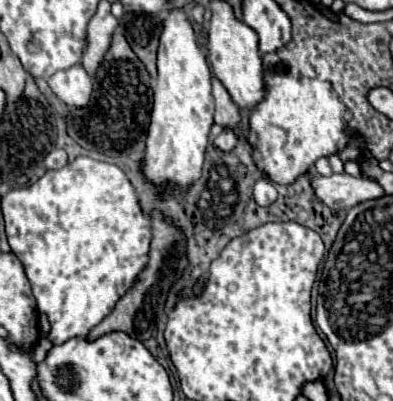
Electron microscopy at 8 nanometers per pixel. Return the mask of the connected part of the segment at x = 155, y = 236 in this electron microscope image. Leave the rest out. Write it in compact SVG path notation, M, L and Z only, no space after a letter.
M152 210L150 220L152 220L152 242L150 242L150 260L146 268L138 274L134 286L118 300L114 312L108 318L104 318L96 328L90 330L86 338L88 342L94 342L96 338L110 334L110 332L124 332L130 338L136 338L142 342L148 340L156 326L156 316L164 310L170 288L188 268L188 252L186 252L188 244L186 244L186 236L182 234L182 230L174 226L170 220L166 220L160 210Z

